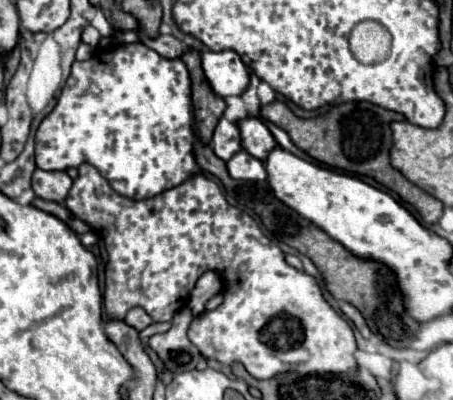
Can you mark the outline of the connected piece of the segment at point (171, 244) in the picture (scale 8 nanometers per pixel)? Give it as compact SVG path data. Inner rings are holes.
M81 164L79 178L73 182L65 206L71 214L95 228L105 240L109 262L105 266L103 306L107 316L125 318L131 308L141 306L155 322L171 320L175 308L187 304L189 292L193 290L197 278L213 270L227 280L225 300L221 308L203 312L201 316L193 318L189 326L189 340L205 358L219 360L227 366L241 362L257 380L267 380L287 370L301 374L339 374L357 368L353 358L357 348L353 330L327 304L317 280L289 266L281 248L261 232L257 222L247 212L231 206L221 188L203 174L191 174L179 186L173 186L171 190L165 190L153 198L131 200L117 194L95 166Z

